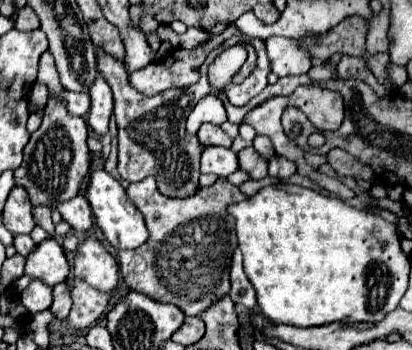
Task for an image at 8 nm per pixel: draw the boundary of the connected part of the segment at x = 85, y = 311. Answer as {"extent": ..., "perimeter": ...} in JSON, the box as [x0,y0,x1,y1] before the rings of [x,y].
{"extent":[66,277,122,331],"perimeter":[[[78,277],[68,279],[68,291],[72,297],[72,311],[66,319],[68,327],[82,331],[82,329],[90,329],[92,325],[96,325],[106,315],[108,303],[120,289],[122,287],[118,285],[116,289],[104,293],[104,291],[90,287],[88,283],[84,283]]]}

